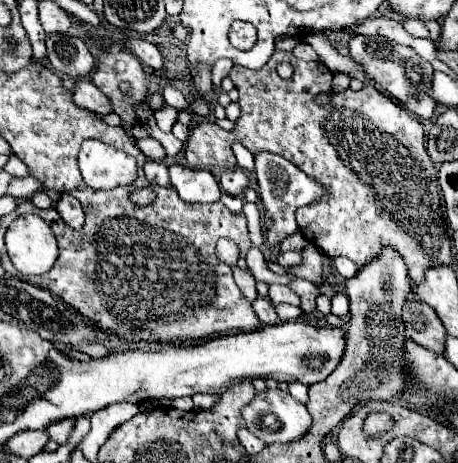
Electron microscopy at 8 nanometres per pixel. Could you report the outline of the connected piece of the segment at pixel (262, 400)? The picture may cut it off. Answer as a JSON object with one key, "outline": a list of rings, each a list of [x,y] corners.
{"outline":[[[266,388],[264,392],[256,392],[256,396],[250,400],[250,404],[246,408],[242,408],[242,418],[246,420],[248,430],[266,444],[294,442],[308,432],[310,422],[312,422],[312,416],[308,414],[306,406],[300,404],[296,398],[292,398],[288,392],[282,392],[280,388],[276,388],[276,390]]]}

